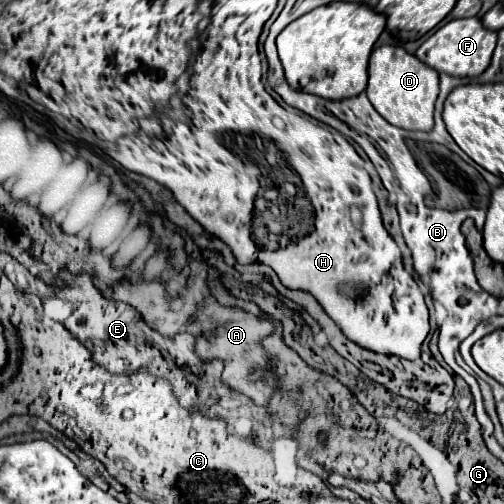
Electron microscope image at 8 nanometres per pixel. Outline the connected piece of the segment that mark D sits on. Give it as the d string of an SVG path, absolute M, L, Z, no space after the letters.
M378 46L370 54L366 96L374 110L390 124L404 130L432 130L434 126L434 102L438 96L438 72L424 66L414 54L408 54L402 46Z

